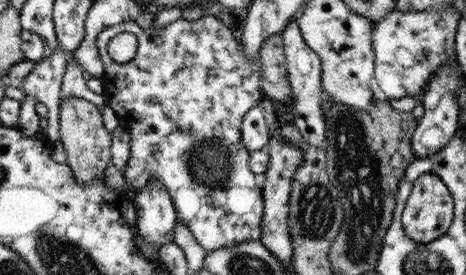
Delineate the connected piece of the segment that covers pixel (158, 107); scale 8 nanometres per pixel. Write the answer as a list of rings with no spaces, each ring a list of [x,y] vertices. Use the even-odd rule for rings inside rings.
[[[204,16],[194,20],[194,22],[187,22],[183,18],[174,21],[172,25],[164,29],[154,28],[140,28],[134,21],[122,22],[121,24],[112,26],[110,29],[104,30],[97,37],[98,54],[101,55],[101,60],[105,64],[105,73],[99,76],[104,84],[103,96],[105,97],[104,107],[109,109],[111,118],[114,120],[113,124],[119,124],[128,131],[130,135],[130,156],[125,166],[123,176],[125,182],[133,186],[136,191],[142,190],[153,178],[157,178],[166,188],[168,194],[171,196],[172,202],[175,204],[175,211],[177,214],[177,222],[183,224],[192,233],[192,236],[198,241],[198,244],[209,252],[216,249],[224,249],[226,247],[233,247],[240,245],[246,241],[260,241],[261,242],[261,224],[263,219],[263,212],[265,211],[263,201],[263,189],[256,184],[254,173],[249,167],[249,150],[242,143],[242,121],[244,115],[255,106],[261,106],[264,97],[263,88],[261,85],[262,68],[260,66],[260,59],[250,62],[250,58],[246,56],[241,40],[235,40],[232,30],[229,30],[218,18],[214,16]],[[122,32],[134,34],[137,37],[137,50],[134,59],[130,63],[118,64],[113,62],[112,58],[108,56],[106,50],[108,43],[115,35]]]

